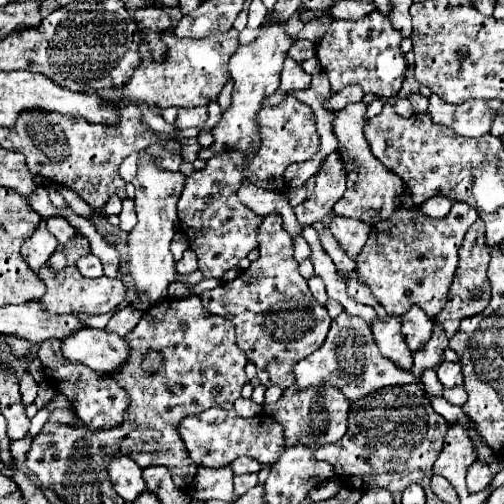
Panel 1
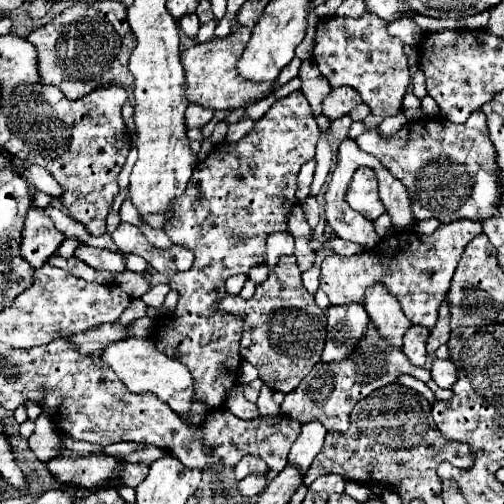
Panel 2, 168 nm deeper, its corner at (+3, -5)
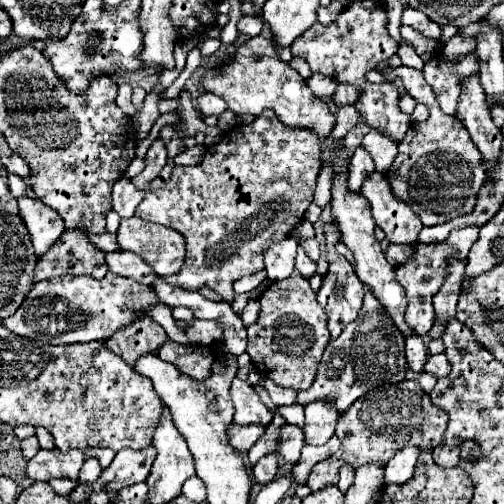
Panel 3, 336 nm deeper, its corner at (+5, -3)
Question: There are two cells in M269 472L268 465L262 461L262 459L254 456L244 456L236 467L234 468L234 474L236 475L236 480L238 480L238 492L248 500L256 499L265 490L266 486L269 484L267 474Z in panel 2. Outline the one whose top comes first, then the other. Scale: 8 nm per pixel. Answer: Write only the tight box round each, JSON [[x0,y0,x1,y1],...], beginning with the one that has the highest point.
[[234,456,269,481],[238,474,269,500]]

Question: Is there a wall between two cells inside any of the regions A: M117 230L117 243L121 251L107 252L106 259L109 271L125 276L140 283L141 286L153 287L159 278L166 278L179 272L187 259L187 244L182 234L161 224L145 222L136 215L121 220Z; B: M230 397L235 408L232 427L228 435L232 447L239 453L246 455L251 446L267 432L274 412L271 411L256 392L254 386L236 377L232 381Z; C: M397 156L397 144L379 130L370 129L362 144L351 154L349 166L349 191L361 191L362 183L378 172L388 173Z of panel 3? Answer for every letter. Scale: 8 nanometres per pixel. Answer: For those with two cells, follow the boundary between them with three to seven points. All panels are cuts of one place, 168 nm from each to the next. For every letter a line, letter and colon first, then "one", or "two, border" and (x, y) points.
A: two, border (121, 251), (127, 250), (136, 253), (160, 277)
B: two, border (233, 424), (262, 424), (265, 426)
C: two, border (360, 145), (371, 157), (375, 171)

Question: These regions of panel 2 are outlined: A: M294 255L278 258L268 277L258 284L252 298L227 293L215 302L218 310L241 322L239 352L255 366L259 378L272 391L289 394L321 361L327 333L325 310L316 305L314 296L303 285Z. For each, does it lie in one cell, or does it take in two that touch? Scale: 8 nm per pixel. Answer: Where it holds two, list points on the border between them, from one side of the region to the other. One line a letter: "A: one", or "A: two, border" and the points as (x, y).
A: one

